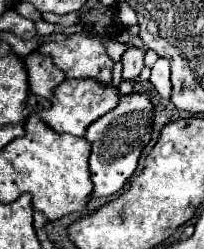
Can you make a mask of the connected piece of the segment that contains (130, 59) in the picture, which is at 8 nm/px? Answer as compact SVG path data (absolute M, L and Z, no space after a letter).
M127 47L127 51L123 53L123 79L125 81L133 81L139 73L141 73L141 67L143 67L143 55L145 51L139 49L139 47Z

